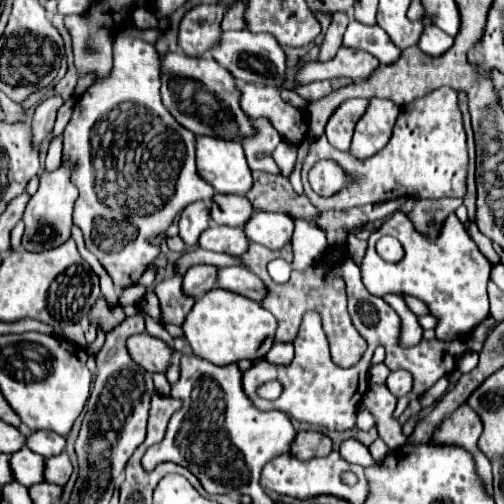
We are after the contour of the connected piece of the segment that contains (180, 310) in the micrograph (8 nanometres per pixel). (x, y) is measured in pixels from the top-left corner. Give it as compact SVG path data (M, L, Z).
M174 273L170 279L164 279L160 283L154 285L154 293L160 299L160 323L174 323L174 325L182 325L188 311L194 305L194 299L190 299L188 295L184 295L182 291L182 273Z

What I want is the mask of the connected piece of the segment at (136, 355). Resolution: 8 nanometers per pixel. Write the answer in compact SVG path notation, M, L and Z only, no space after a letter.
M142 333L142 335L134 335L128 339L128 351L130 351L130 357L140 365L144 367L148 373L162 373L170 367L170 359L172 359L172 353L174 349L148 335L148 333Z

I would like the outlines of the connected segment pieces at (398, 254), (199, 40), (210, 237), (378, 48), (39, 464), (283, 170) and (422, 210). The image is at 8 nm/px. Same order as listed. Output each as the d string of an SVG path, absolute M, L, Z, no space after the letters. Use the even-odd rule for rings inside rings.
M382 237L378 243L376 243L376 251L378 251L378 255L382 257L382 259L386 259L386 261L400 261L402 259L402 255L404 255L404 249L402 249L402 245L396 241L396 239L392 239L392 237Z
M198 5L180 25L178 43L190 57L202 57L220 43L221 21L228 5Z
M212 225L200 235L200 247L208 251L220 251L230 255L242 255L248 247L248 237L240 227L222 227Z
M352 21L344 33L342 47L348 49L360 49L376 55L382 65L396 63L398 57L402 55L400 47L394 47L392 39L380 29L380 27L366 27L358 21Z
M28 447L16 451L10 459L12 471L14 471L14 479L26 487L32 487L34 483L42 483L42 471L44 471L44 463L46 459L42 459L42 455L30 451Z
M282 141L282 143L276 147L276 151L274 151L274 161L276 161L276 165L280 167L280 175L286 177L286 179L290 179L290 175L292 175L292 171L294 171L298 149L300 149L300 145L292 145L292 143Z
M424 199L424 201L416 201L416 207L408 217L422 235L434 237L434 235L438 235L438 231L442 227L444 219L448 217L448 213L454 213L454 201L462 201L462 199Z

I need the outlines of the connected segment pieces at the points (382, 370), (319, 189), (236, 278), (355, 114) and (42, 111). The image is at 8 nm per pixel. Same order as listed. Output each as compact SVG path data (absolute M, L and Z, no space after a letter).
M384 363L370 367L370 383L384 383L388 375L390 375L390 369Z
M318 161L310 173L310 185L318 195L330 197L350 183L350 175L334 161Z
M224 267L218 273L218 287L230 289L234 293L246 295L254 301L262 301L266 297L266 285L246 267Z
M350 99L350 101L344 101L334 111L334 115L330 117L330 121L326 125L326 137L332 147L336 147L340 151L350 149L354 127L356 127L358 119L364 115L366 107L368 107L366 99Z
M50 97L46 99L44 103L40 103L36 107L36 113L32 117L32 139L34 139L34 145L38 147L48 135L50 131L54 129L54 123L56 123L56 113L60 109L64 101L60 97Z

